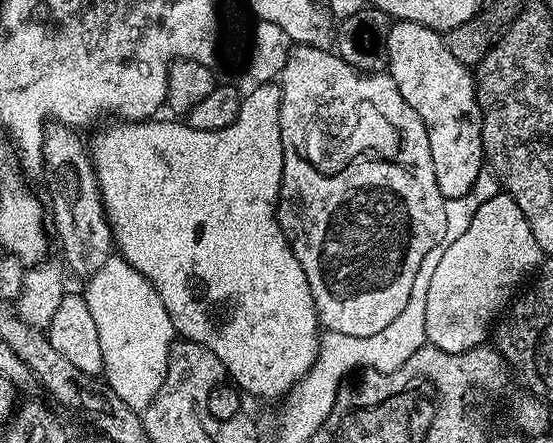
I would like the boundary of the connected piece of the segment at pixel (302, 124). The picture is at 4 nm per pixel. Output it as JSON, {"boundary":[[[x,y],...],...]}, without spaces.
{"boundary":[[[294,45],[286,53],[286,62],[276,78],[279,91],[278,110],[280,111],[280,139],[284,147],[284,171],[282,185],[278,188],[278,207],[276,216],[280,231],[284,231],[284,239],[290,244],[292,255],[304,267],[304,275],[308,279],[308,287],[312,291],[314,306],[318,312],[318,323],[323,330],[340,335],[376,335],[376,331],[384,331],[404,307],[408,307],[408,295],[412,295],[412,283],[416,283],[416,271],[420,271],[420,262],[428,251],[438,249],[446,231],[446,202],[442,192],[436,187],[436,175],[432,171],[432,147],[428,147],[428,131],[404,103],[404,95],[390,97],[390,89],[397,89],[389,72],[379,71],[360,75],[357,69],[351,68],[337,52],[329,48],[317,49],[311,45]]]}

